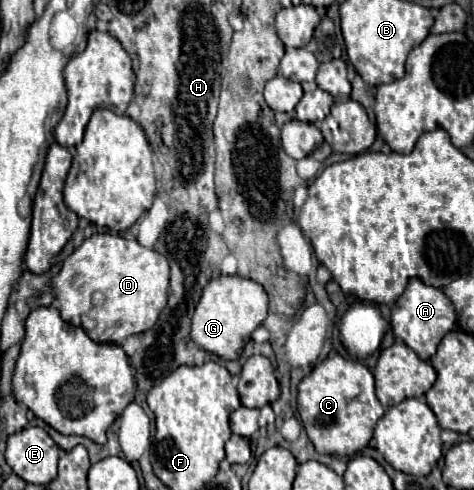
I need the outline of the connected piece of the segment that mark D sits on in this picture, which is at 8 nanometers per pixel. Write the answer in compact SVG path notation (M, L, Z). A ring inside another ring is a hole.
M107 232L93 234L63 262L59 274L51 280L51 290L65 322L79 326L79 318L87 314L97 320L97 326L87 332L91 340L121 346L127 336L155 326L167 304L169 262L155 250L143 248L137 240ZM95 294L103 296L103 304L95 304Z

